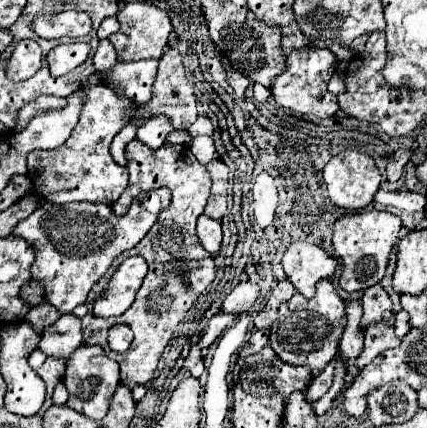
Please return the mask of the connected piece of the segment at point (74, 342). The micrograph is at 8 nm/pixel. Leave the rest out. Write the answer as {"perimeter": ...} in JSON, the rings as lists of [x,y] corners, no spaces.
{"perimeter":[[[72,313],[60,315],[52,329],[46,329],[42,333],[40,341],[40,349],[46,355],[58,355],[64,359],[68,359],[70,353],[80,345],[82,345],[82,323]]]}

